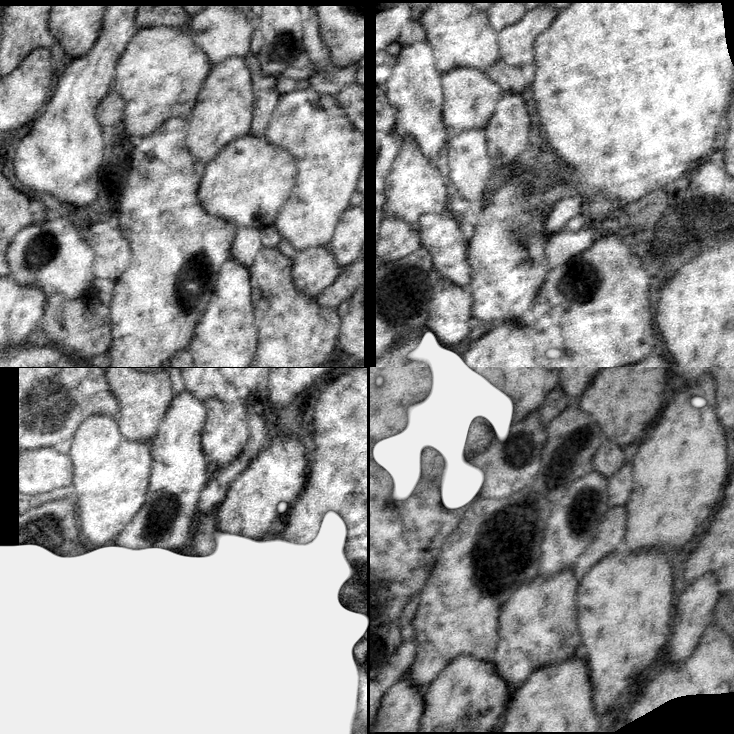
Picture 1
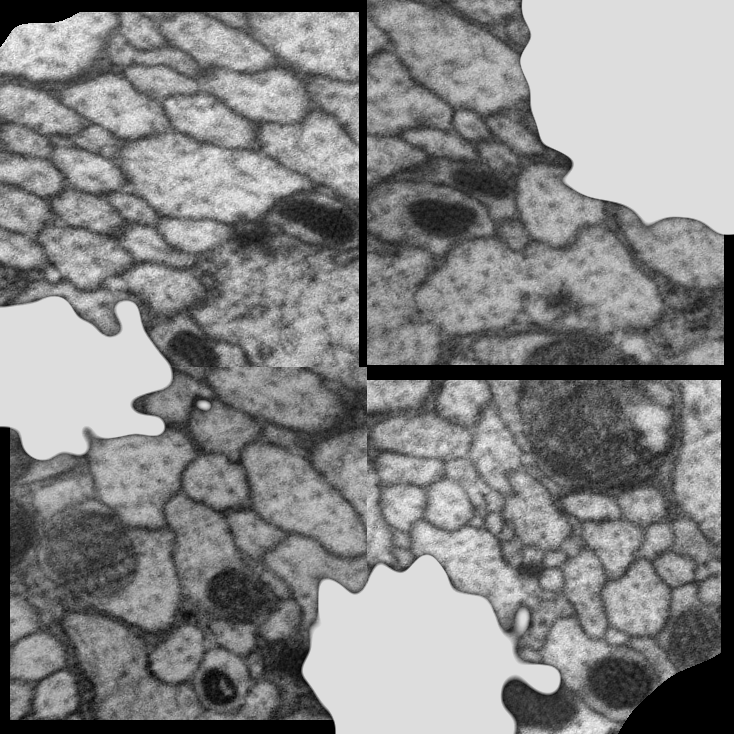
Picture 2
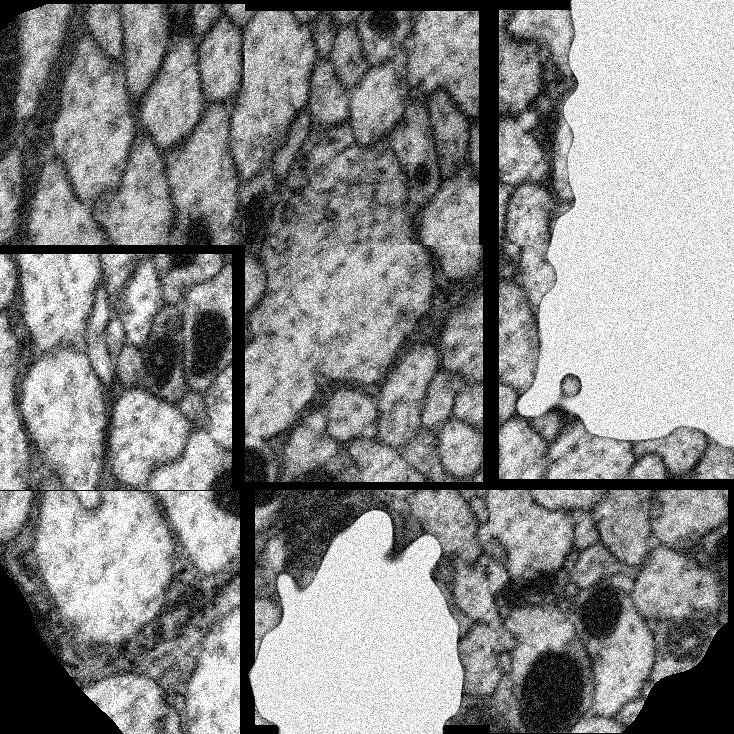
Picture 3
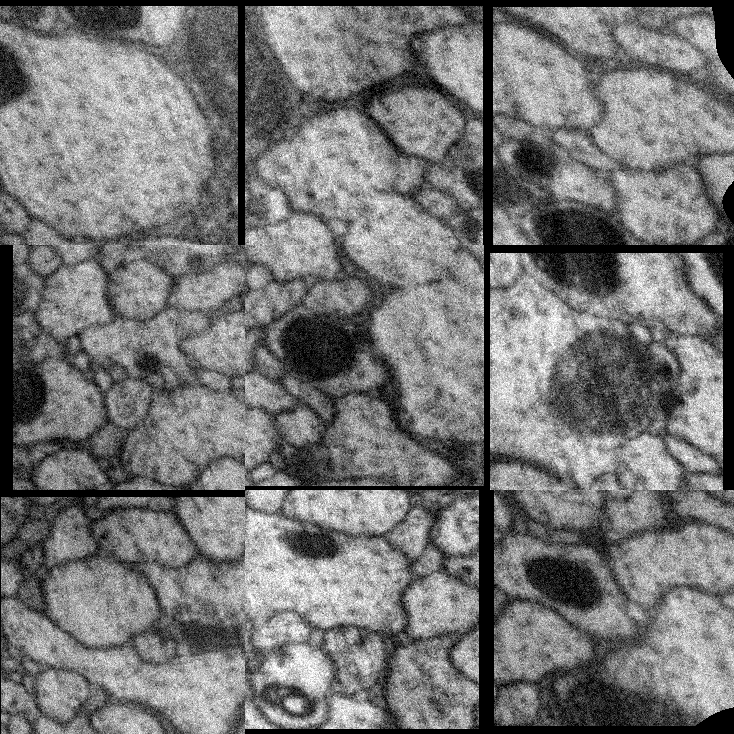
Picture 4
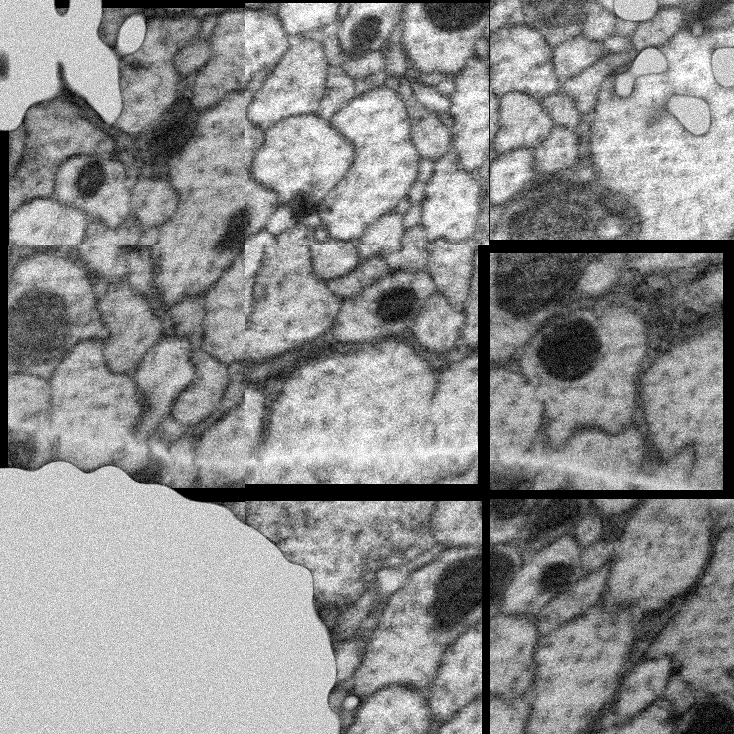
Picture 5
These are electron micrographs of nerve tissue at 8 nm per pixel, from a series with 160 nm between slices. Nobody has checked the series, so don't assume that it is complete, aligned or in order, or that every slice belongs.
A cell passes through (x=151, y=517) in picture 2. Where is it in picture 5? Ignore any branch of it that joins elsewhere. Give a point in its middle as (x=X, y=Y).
(x=94, y=412)

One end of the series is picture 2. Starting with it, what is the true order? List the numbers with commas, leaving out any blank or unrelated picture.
2, 3, 5, 1, 4

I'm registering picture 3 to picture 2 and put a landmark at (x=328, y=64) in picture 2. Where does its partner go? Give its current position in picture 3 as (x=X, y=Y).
(x=116, y=183)

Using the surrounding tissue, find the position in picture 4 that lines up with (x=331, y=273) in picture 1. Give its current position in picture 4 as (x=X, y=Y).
(x=282, y=400)

